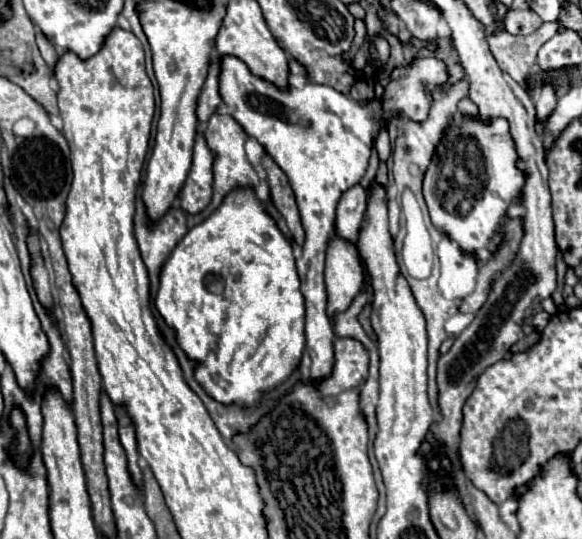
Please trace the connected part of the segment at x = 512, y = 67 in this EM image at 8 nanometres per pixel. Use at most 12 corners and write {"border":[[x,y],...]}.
{"border":[[545,22],[529,36],[487,36],[501,70],[527,88],[537,50],[555,34]]}

